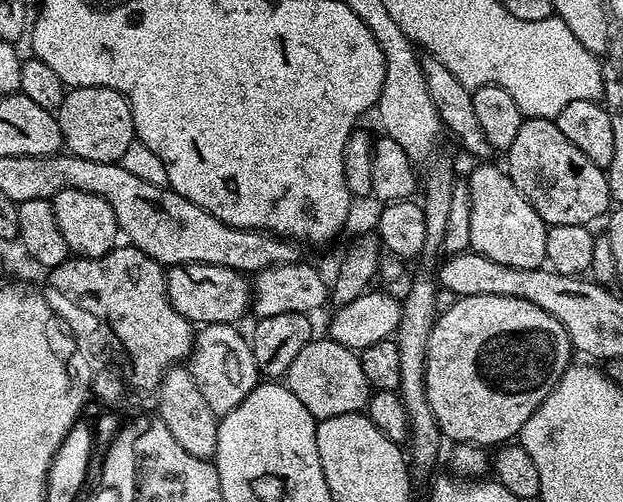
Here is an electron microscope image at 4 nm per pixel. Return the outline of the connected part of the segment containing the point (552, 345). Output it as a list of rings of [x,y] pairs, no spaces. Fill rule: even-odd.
[[[464,295],[456,298],[449,310],[442,312],[432,325],[424,371],[425,389],[440,436],[452,444],[487,445],[490,439],[511,441],[529,421],[529,417],[545,401],[568,367],[572,366],[573,348],[569,333],[545,309],[537,309],[533,301],[500,295]]]

